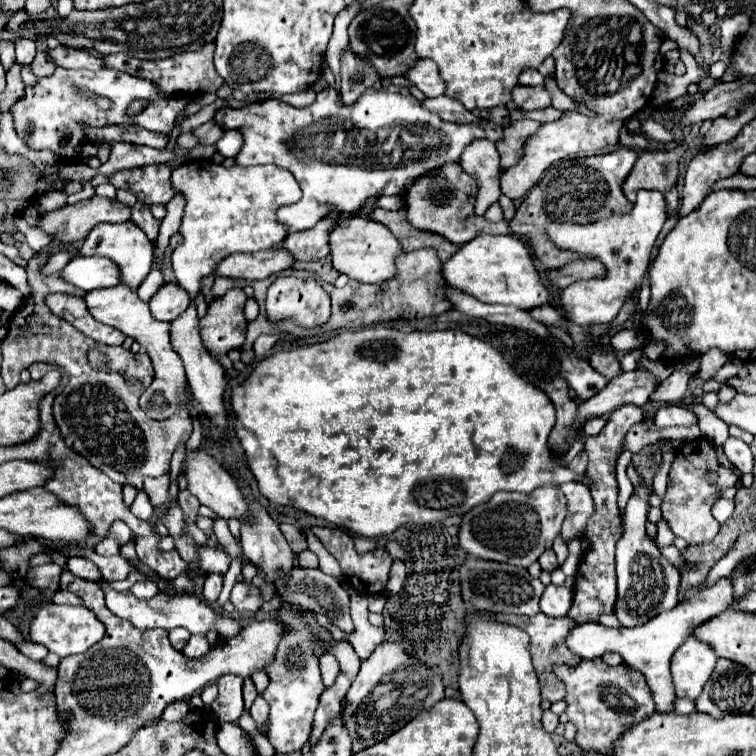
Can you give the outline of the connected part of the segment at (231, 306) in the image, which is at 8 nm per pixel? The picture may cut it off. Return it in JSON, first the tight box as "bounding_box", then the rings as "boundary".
{"bounding_box":[200,289,248,359],"boundary":[[[230,289],[226,295],[214,299],[208,307],[208,315],[200,319],[200,335],[212,357],[218,359],[232,349],[240,349],[244,343],[248,327],[244,317],[246,299],[242,289]]]}

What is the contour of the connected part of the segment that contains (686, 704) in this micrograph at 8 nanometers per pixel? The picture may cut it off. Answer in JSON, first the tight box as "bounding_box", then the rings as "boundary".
{"bounding_box":[674,698,696,715],"boundary":[[[680,698],[674,704],[674,713],[687,715],[696,711],[695,702],[689,698]]]}

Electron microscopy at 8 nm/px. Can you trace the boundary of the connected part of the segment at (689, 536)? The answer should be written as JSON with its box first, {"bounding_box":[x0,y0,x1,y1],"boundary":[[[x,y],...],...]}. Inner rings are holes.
{"bounding_box":[662,437,736,545],"boundary":[[[700,437],[696,441],[688,441],[680,447],[680,451],[676,453],[676,459],[672,463],[670,469],[670,477],[668,477],[668,491],[666,497],[662,501],[662,517],[668,521],[672,533],[676,537],[682,537],[686,543],[696,545],[696,543],[704,543],[716,537],[720,523],[712,517],[712,505],[714,501],[720,497],[718,495],[718,487],[732,487],[736,485],[736,475],[730,469],[724,469],[718,465],[716,461],[716,451],[714,445]],[[714,471],[718,475],[716,483],[708,481],[708,473]]]}

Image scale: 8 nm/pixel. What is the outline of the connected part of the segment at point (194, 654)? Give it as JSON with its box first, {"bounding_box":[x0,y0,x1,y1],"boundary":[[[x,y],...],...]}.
{"bounding_box":[184,635,210,659],"boundary":[[[192,635],[190,637],[190,641],[186,643],[186,647],[184,647],[184,655],[186,657],[190,657],[190,659],[198,659],[198,657],[202,657],[202,655],[206,655],[210,651],[210,645],[208,645],[208,641],[206,641],[206,637],[200,637],[200,635]]]}

